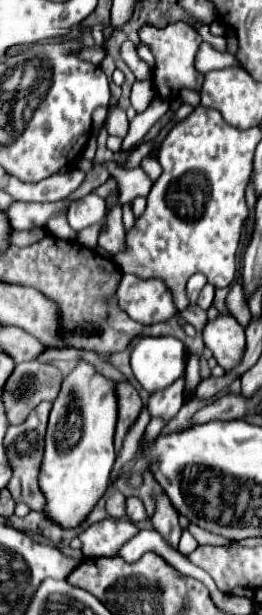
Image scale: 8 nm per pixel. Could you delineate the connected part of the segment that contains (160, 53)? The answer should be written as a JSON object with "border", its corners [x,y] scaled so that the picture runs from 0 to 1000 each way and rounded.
{"border":[[[668,36],[668,39],[637,39],[630,46],[584,46],[584,42],[546,42],[531,49],[538,65],[576,78],[599,104],[584,114],[584,133],[599,143],[599,153],[615,159],[660,163],[683,153],[683,143],[714,140],[729,146],[760,146],[775,137],[775,124],[752,120],[744,114],[744,88],[767,75],[767,59],[744,46],[729,46],[706,36]]]}

